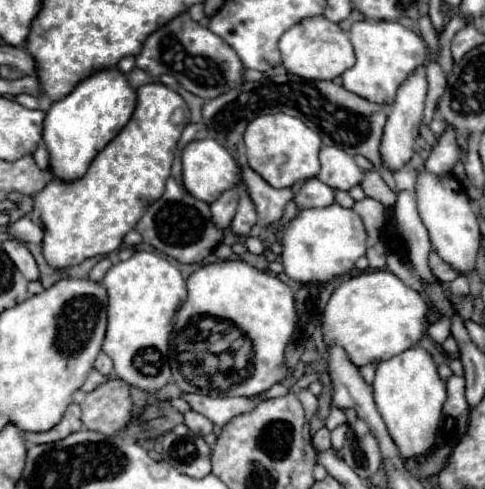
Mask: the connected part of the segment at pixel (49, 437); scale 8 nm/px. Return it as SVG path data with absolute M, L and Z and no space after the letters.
M72 403L72 405L66 409L62 421L60 421L56 427L52 427L50 431L44 431L44 433L22 433L22 435L24 435L24 441L26 441L28 445L34 445L34 443L56 443L58 439L66 439L66 435L76 433L76 431L80 431L80 429L82 429L80 405Z

